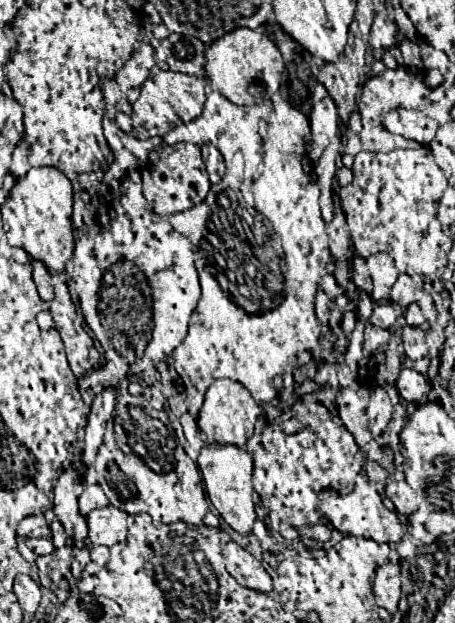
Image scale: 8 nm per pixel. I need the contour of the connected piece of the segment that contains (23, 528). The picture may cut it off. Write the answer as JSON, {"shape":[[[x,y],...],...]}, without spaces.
{"shape":[[[26,516],[18,524],[18,536],[30,538],[30,536],[50,536],[50,528],[44,520],[44,516]]]}

